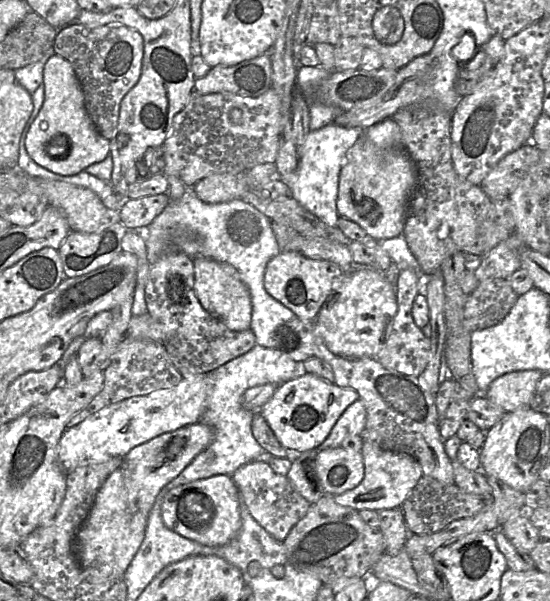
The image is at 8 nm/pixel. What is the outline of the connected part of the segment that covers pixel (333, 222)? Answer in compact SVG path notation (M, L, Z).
M311 101L309 108L310 131L305 138L297 168L289 174L279 176L279 179L290 188L293 199L331 227L337 226L340 217L336 205L340 170L347 152L366 129L332 123L338 113L339 111L333 106Z

